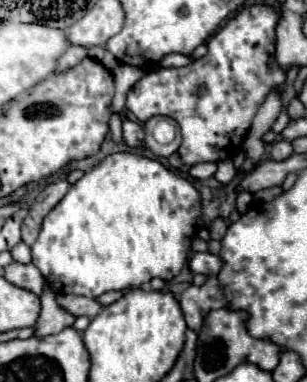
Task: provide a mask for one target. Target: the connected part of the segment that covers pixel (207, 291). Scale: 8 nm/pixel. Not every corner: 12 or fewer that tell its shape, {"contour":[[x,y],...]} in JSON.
{"contour":[[216,277],[180,297],[186,325],[200,329],[208,311],[226,307]]}

